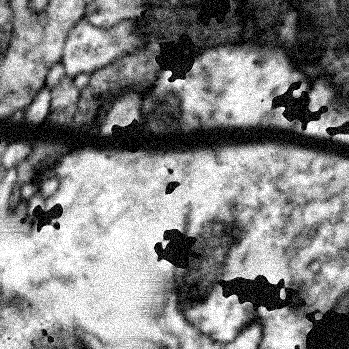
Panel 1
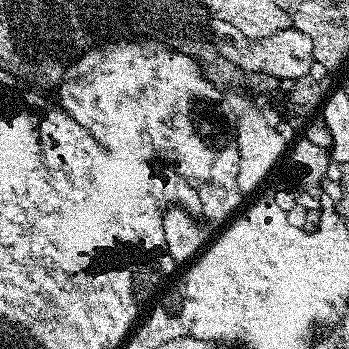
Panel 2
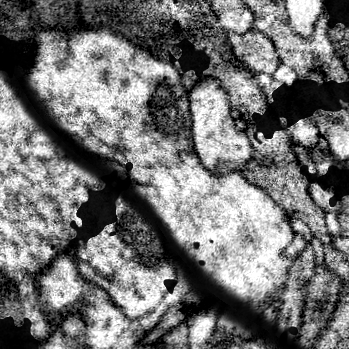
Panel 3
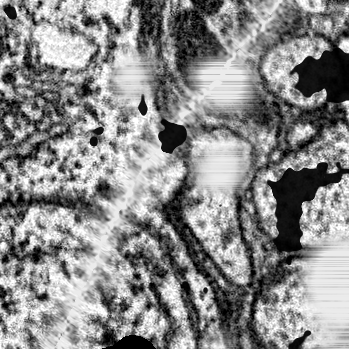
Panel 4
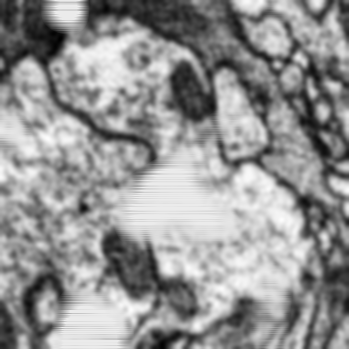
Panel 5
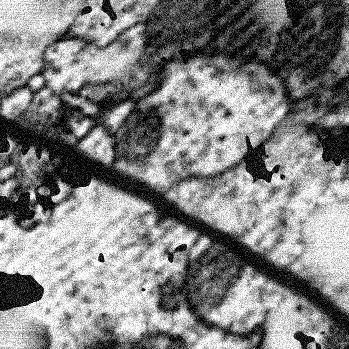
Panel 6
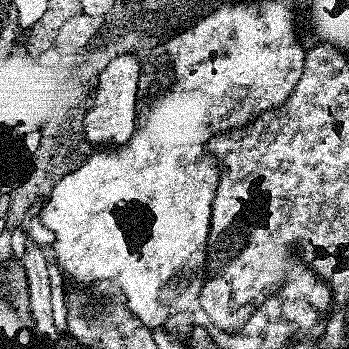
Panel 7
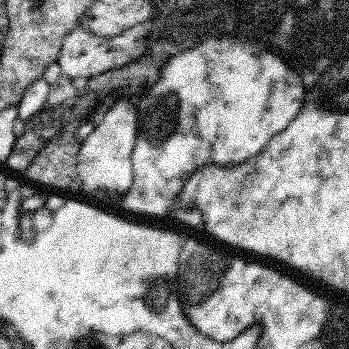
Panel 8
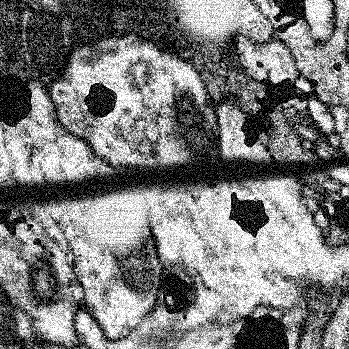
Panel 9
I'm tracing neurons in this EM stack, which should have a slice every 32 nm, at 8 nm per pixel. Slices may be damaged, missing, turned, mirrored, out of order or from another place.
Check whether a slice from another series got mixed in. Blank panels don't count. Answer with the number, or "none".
4

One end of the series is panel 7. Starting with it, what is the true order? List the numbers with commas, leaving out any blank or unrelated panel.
7, 3, 5, 9, 1, 8, 2, 6

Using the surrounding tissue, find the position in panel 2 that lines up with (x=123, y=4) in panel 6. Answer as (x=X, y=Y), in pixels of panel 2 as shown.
(x=231, y=0)

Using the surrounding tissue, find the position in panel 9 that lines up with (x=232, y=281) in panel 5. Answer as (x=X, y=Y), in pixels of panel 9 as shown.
(x=229, y=256)

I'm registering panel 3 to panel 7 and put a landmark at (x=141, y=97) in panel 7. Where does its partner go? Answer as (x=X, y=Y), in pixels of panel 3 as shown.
(x=185, y=121)

